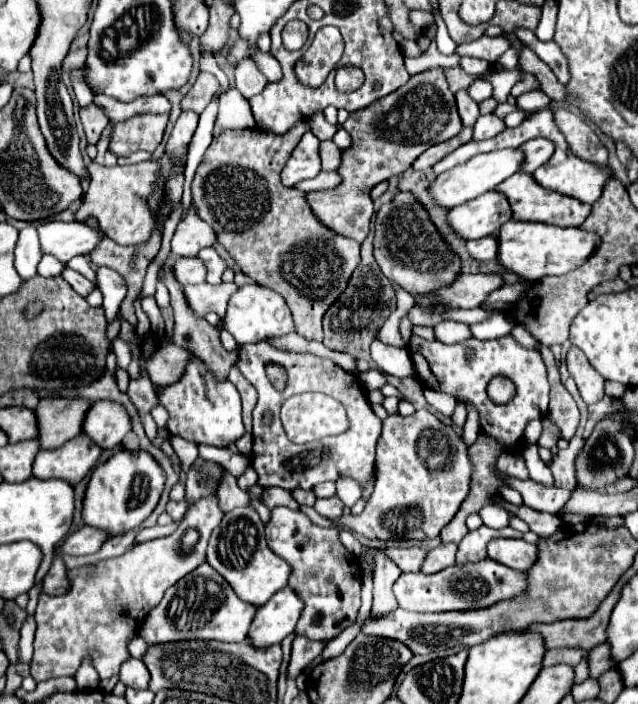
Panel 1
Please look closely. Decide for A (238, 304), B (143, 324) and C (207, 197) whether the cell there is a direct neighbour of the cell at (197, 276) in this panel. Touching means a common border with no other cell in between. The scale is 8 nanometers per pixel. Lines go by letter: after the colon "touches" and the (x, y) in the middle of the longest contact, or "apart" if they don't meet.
A: apart
B: apart
C: apart

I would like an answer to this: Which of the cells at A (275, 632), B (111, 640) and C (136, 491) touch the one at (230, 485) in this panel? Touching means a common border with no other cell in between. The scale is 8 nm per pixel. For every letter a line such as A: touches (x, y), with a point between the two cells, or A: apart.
A: apart
B: touches (218, 505)
C: apart

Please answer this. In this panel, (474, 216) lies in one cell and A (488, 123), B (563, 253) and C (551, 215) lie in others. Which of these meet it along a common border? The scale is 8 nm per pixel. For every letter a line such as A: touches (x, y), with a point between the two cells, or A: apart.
A: apart
B: touches (501, 225)
C: touches (507, 201)

